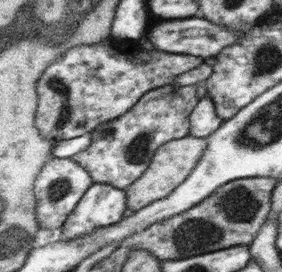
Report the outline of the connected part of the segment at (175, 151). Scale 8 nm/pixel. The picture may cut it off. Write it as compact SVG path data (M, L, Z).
M187 135L184 138L174 139L164 144L165 147L161 147L161 151L156 151L157 159L153 159L153 167L149 167L149 171L144 171L145 179L141 179L141 183L133 182L133 187L125 188L125 192L128 193L129 209L134 212L172 194L197 167L205 149L208 147L208 140Z

